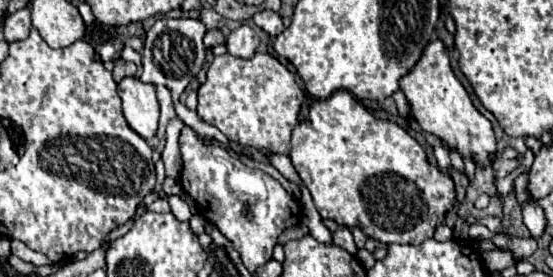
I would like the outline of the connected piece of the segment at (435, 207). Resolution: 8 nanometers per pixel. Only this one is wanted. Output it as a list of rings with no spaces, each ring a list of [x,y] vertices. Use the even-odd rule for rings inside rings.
[[[337,90],[329,98],[313,101],[309,118],[295,126],[291,134],[289,156],[323,218],[331,218],[347,228],[357,226],[369,238],[383,244],[421,244],[431,238],[455,200],[453,180],[439,172],[439,168],[429,166],[419,142],[401,126],[371,116],[367,108],[347,90]]]

